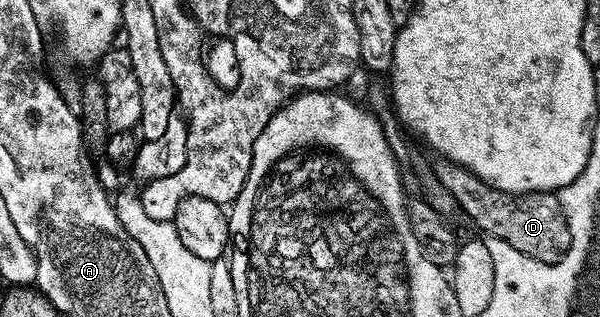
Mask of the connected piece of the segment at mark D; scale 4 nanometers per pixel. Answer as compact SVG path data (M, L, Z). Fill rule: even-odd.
M438 159L433 162L435 177L444 185L444 191L451 193L457 208L466 212L466 217L478 229L483 229L486 237L504 239L507 250L515 254L531 257L552 265L560 261L570 251L570 228L566 222L566 212L558 202L557 192L509 193L492 187L472 171L455 161Z

